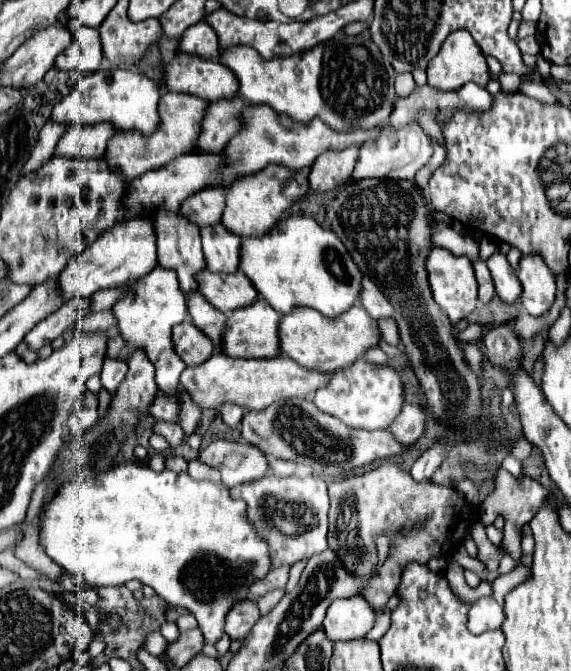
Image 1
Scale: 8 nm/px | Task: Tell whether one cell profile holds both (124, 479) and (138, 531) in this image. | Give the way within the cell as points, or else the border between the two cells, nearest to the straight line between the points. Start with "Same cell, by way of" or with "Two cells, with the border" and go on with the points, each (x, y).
Same cell, by way of (143, 530)

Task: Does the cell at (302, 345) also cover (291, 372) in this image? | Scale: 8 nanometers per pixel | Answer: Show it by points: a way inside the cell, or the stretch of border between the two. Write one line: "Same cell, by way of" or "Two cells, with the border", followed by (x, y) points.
Two cells, with the border (283, 353), (287, 357), (292, 358), (292, 360), (295, 360), (300, 366), (309, 368), (310, 370), (317, 370), (318, 372), (330, 375)

